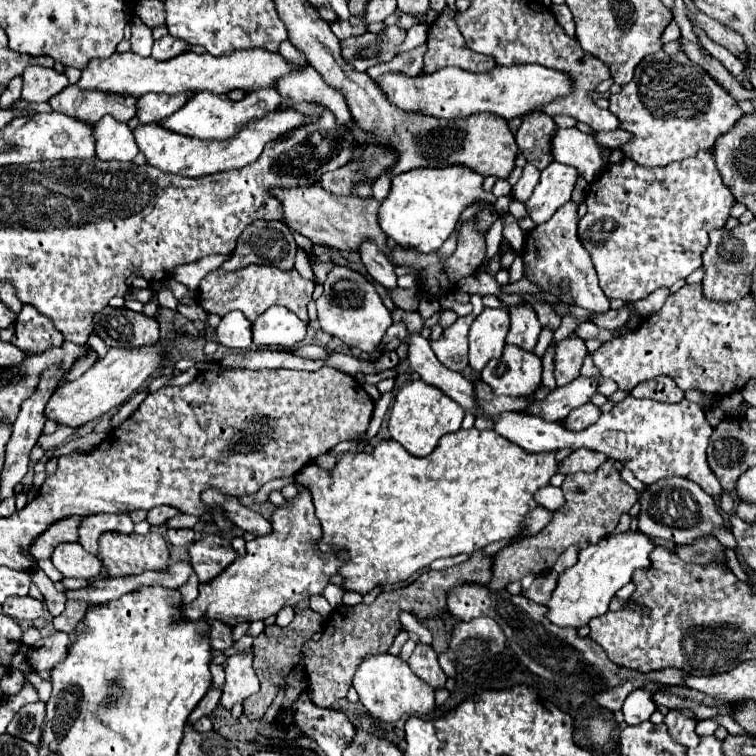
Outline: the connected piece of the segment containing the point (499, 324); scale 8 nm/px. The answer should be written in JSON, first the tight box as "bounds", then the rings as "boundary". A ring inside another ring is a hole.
{"bounds":[469,309,509,371],"boundary":[[[483,309],[469,329],[469,367],[481,371],[489,359],[501,357],[509,315],[503,309]]]}

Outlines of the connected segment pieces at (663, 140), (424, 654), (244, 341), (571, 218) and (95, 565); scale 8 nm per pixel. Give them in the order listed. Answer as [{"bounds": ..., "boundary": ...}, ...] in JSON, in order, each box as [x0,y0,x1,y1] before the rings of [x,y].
[{"bounds":[609,49,745,167],"boundary":[[[663,49],[645,57],[645,61],[637,65],[633,81],[623,85],[621,93],[611,95],[609,103],[609,111],[621,121],[621,129],[633,135],[629,143],[621,145],[623,155],[647,167],[665,167],[671,161],[695,157],[697,151],[713,149],[717,137],[727,133],[735,125],[735,121],[739,121],[745,115],[737,101],[731,99],[699,65],[691,63],[683,53],[667,55]]]},{"bounds":[407,645,447,689],"boundary":[[[417,645],[413,655],[407,659],[409,667],[413,667],[413,673],[423,679],[427,685],[431,685],[433,689],[441,689],[445,687],[447,675],[441,671],[439,663],[437,663],[437,653],[433,651],[433,647],[427,645]]]},{"bounds":[215,311,251,349],"boundary":[[[241,311],[227,313],[215,329],[219,343],[229,349],[249,349],[251,347],[251,323]]]},{"bounds":[523,201,611,313],"boundary":[[[569,201],[563,207],[559,207],[547,223],[537,225],[533,231],[529,231],[529,235],[525,239],[525,251],[523,251],[525,277],[555,297],[559,297],[559,293],[561,293],[559,281],[567,277],[567,279],[571,279],[569,289],[579,307],[595,311],[595,313],[605,313],[611,309],[609,299],[605,297],[605,293],[601,293],[591,257],[577,237],[577,221],[579,221],[577,207],[579,205],[575,201]]]},{"bounds":[51,543,101,579],"boundary":[[[61,543],[53,551],[51,561],[65,577],[95,579],[101,571],[101,561],[87,553],[79,543]]]}]

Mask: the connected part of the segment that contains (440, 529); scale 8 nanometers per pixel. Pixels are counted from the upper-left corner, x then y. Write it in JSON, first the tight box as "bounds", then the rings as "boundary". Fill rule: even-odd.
{"bounds":[295,427,555,595],"boundary":[[[473,427],[443,435],[435,451],[427,457],[417,459],[397,441],[389,439],[375,445],[371,453],[343,453],[337,465],[329,471],[309,463],[295,479],[313,495],[315,511],[323,529],[319,549],[323,553],[349,553],[349,561],[339,569],[339,575],[343,575],[343,589],[367,595],[379,585],[409,579],[415,571],[429,567],[439,557],[473,553],[489,543],[515,537],[525,515],[537,507],[533,493],[549,485],[549,479],[555,473],[555,453],[525,453],[519,445],[505,441],[505,437],[495,431],[477,431]]]}

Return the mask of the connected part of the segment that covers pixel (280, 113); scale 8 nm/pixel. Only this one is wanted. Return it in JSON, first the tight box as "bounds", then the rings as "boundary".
{"bounds":[133,105,317,177],"boundary":[[[281,105],[273,113],[247,123],[229,141],[201,141],[195,137],[183,137],[179,133],[163,129],[157,123],[139,125],[133,131],[133,135],[135,135],[135,141],[139,145],[139,151],[145,155],[149,165],[155,165],[157,169],[161,169],[165,173],[173,173],[173,175],[181,175],[181,177],[201,177],[201,175],[211,175],[211,173],[219,173],[219,171],[245,167],[261,155],[263,147],[269,141],[275,141],[277,137],[289,135],[293,129],[299,129],[301,125],[307,125],[313,121],[317,121],[317,117],[307,117],[305,113],[301,113],[293,107]]]}

